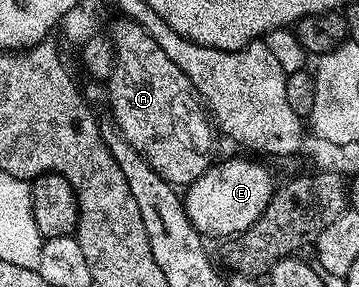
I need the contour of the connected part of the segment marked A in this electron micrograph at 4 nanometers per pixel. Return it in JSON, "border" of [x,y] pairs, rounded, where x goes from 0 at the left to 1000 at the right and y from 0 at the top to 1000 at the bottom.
{"border":[[[326,59],[315,98],[298,108],[298,125],[318,164],[318,240],[304,275],[304,387],[315,397],[312,439],[471,638],[485,645],[524,645],[540,638],[577,585],[599,564],[593,544],[593,470],[599,443],[588,425],[588,404],[546,310],[521,282],[521,254],[432,157],[421,115],[398,101],[384,80],[345,59]]]}

